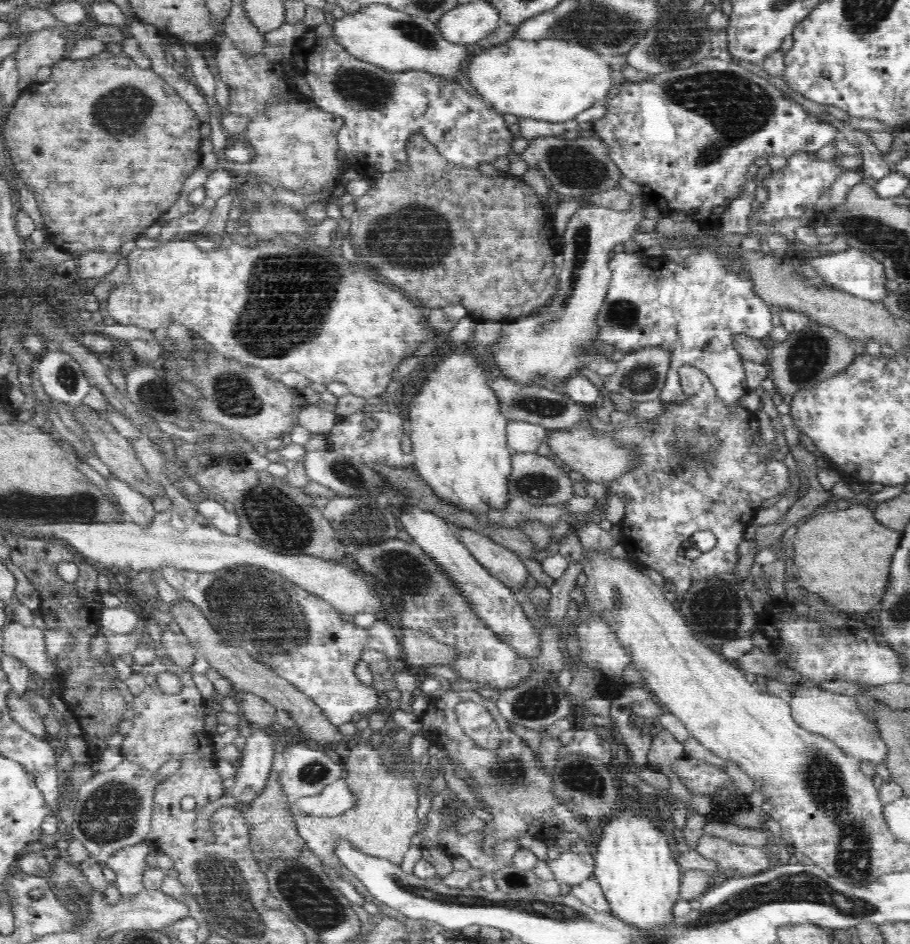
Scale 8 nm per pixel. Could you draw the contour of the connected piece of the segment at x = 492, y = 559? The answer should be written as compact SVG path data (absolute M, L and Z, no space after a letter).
M461 529L459 536L475 559L502 584L511 590L524 587L529 573L519 555L474 530Z

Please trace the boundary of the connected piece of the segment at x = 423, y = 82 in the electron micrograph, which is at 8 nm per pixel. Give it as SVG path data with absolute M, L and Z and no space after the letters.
M328 23L320 24L320 26L310 27L306 34L297 42L292 50L292 56L290 58L293 70L297 75L306 78L309 86L312 89L312 95L309 97L310 100L316 103L318 108L338 115L340 118L344 119L344 124L342 128L339 128L339 133L337 136L337 143L339 144L339 149L346 154L345 163L348 168L352 168L354 172L358 172L360 176L370 179L376 179L382 176L384 173L393 171L394 169L399 169L401 165L407 159L408 142L409 138L413 135L424 135L430 143L434 144L438 151L441 152L442 156L446 156L450 162L454 164L466 164L466 168L476 168L480 164L486 164L489 162L493 164L496 158L507 157L507 154L512 146L514 146L515 151L517 142L514 142L514 136L508 128L505 118L498 111L496 111L492 106L489 108L484 101L473 97L460 85L459 83L448 83L443 82L443 79L435 78L434 75L427 74L424 71L402 71L402 72L390 72L389 70L384 70L375 64L370 64L365 60L360 60L354 56L351 56L344 48L337 42L334 31L332 31L332 25Z

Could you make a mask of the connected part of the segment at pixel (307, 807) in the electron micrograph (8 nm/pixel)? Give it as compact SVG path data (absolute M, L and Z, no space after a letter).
M342 778L325 786L322 792L296 799L293 805L302 815L334 817L351 809L355 805L355 797Z

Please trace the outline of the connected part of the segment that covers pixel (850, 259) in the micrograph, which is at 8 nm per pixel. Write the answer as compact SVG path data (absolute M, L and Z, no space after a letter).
M850 247L844 251L815 257L812 263L816 265L817 272L823 278L838 287L838 291L844 291L872 302L883 302L889 294L886 289L886 280L889 278L886 276L886 271L884 271L884 265L878 263L876 259L872 259L872 255L868 255L866 251L862 253L854 247Z

